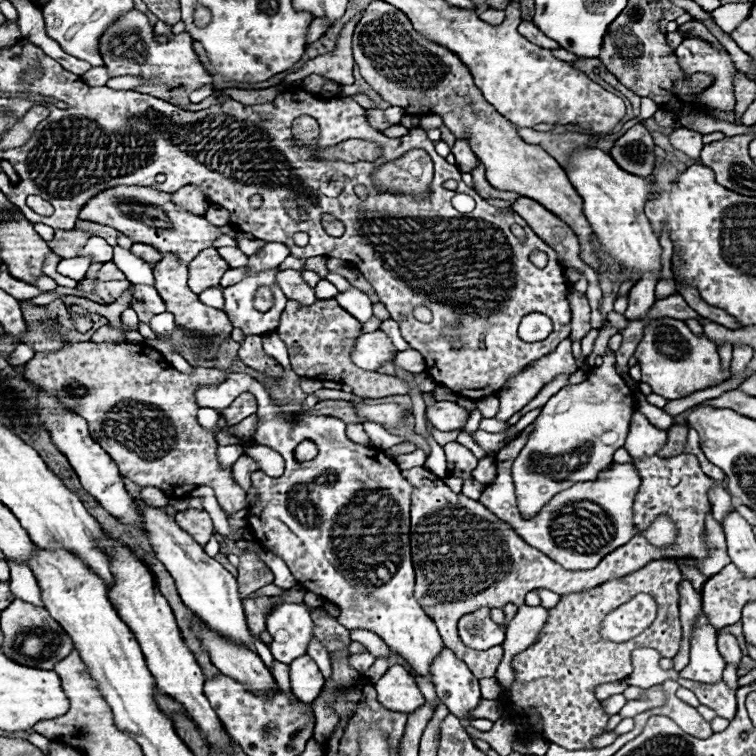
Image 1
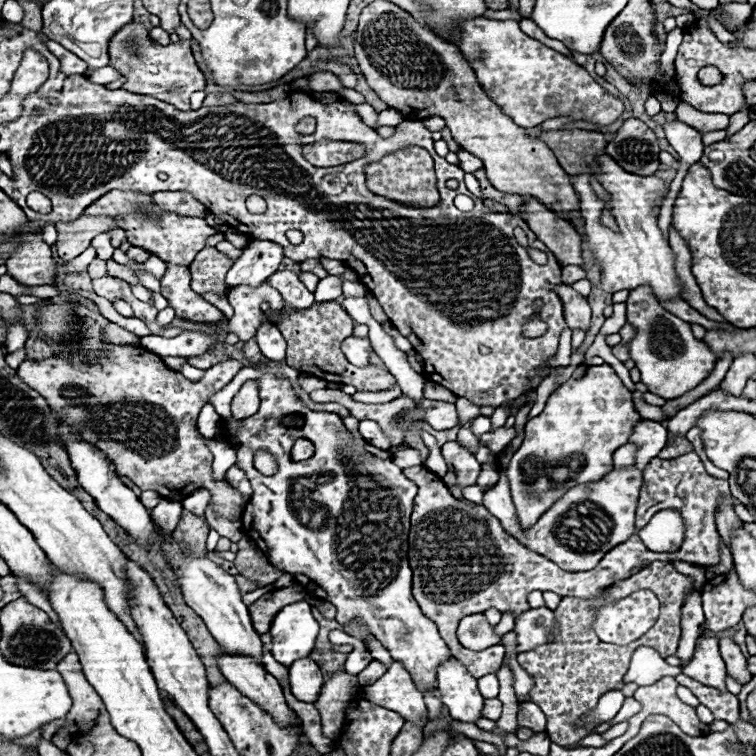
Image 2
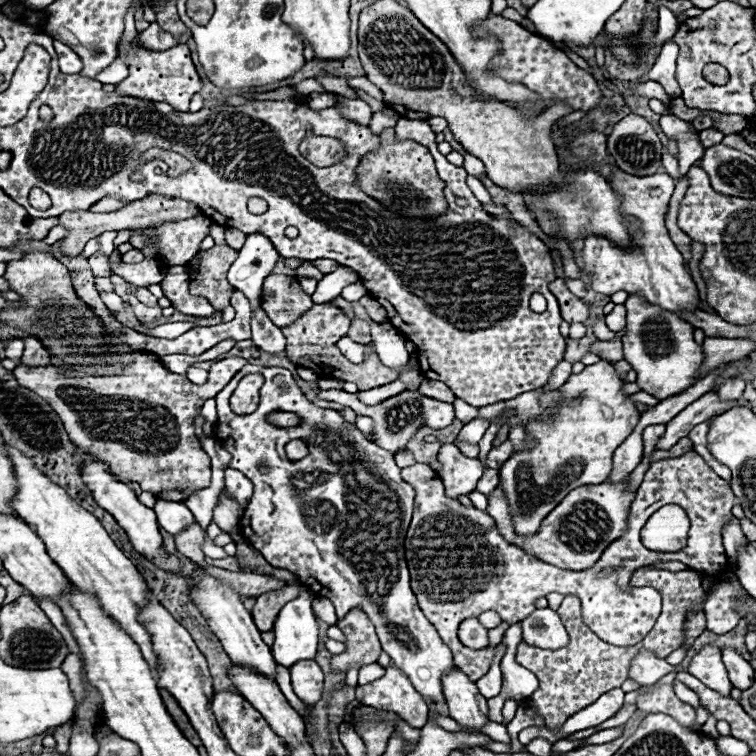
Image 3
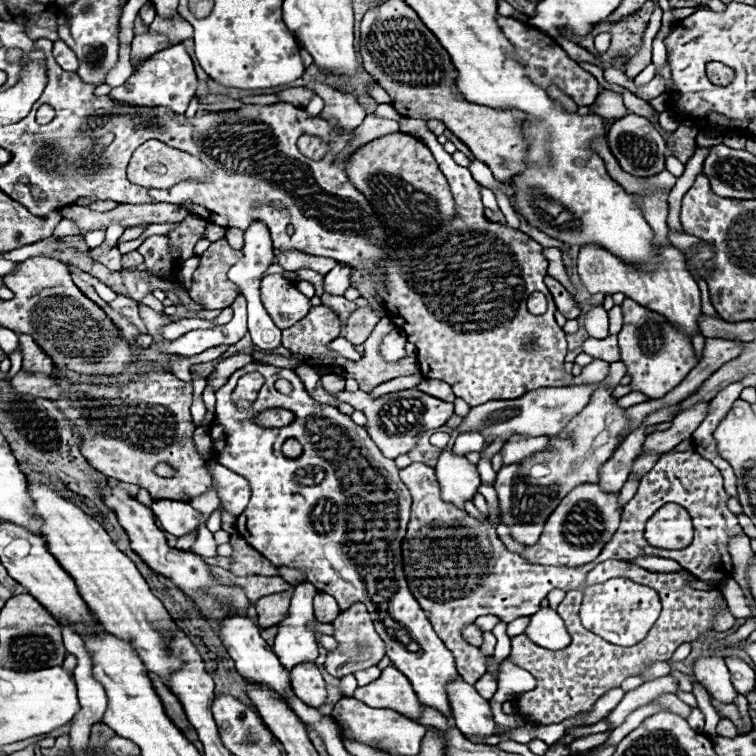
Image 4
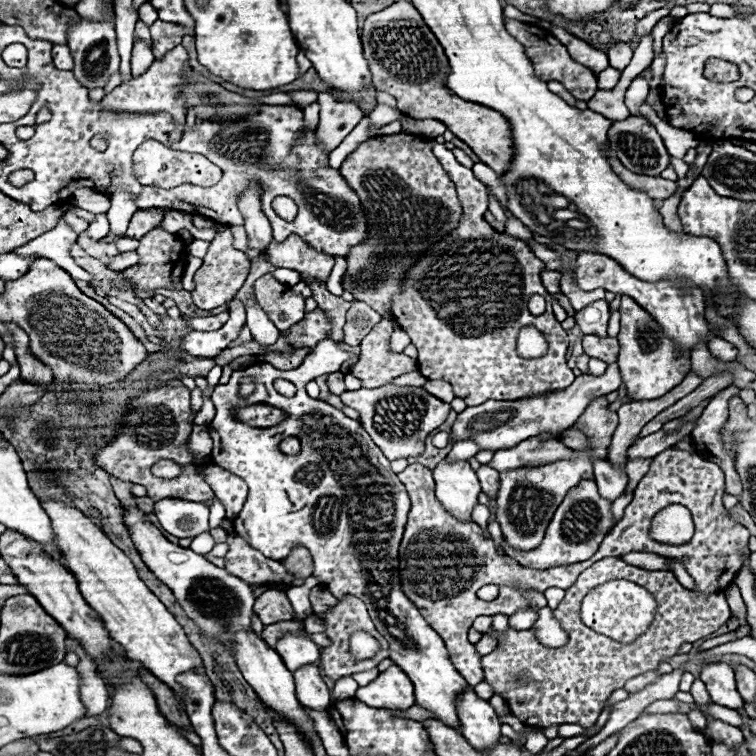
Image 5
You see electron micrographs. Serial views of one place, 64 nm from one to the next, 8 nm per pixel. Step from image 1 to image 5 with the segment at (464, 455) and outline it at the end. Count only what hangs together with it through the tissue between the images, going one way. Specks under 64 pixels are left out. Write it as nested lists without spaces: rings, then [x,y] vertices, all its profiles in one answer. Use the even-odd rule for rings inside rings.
[[[446,458],[434,468],[434,480],[436,480],[436,498],[440,500],[440,504],[444,504],[444,508],[456,516],[458,520],[472,520],[470,512],[472,508],[478,504],[478,494],[482,492],[480,482],[476,478],[476,472],[470,468],[470,464],[466,460],[456,460],[456,462],[448,462]]]

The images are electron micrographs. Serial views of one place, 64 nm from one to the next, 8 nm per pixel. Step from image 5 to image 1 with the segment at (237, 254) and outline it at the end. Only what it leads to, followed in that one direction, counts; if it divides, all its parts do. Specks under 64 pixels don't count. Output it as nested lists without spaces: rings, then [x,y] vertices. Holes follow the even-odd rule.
[[[208,248],[200,252],[190,264],[188,264],[188,286],[194,294],[200,294],[208,288],[216,288],[220,284],[222,274],[228,270],[226,262],[218,256],[214,248]]]

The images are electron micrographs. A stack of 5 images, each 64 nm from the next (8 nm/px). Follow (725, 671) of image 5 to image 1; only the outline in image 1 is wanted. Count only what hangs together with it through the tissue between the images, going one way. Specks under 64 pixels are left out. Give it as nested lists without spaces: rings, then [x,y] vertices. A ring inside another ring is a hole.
[[[700,614],[690,638],[690,664],[680,672],[680,678],[704,684],[714,684],[716,680],[722,680],[726,660],[716,648],[716,630],[708,622],[710,620]]]

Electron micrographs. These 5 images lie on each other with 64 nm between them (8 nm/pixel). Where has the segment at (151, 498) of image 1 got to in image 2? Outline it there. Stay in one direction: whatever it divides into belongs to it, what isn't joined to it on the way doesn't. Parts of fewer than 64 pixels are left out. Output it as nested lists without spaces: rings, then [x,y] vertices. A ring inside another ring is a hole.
[[[144,490],[142,494],[140,494],[140,502],[148,508],[148,510],[152,510],[158,502],[162,502],[164,498],[156,492],[156,490]]]

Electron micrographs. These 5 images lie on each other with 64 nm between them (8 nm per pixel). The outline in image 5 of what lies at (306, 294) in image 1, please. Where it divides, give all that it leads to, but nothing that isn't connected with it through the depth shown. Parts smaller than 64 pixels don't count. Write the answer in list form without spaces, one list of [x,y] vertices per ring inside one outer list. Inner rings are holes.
[[[264,274],[254,284],[254,296],[278,330],[286,330],[304,318],[304,298],[272,274]]]

